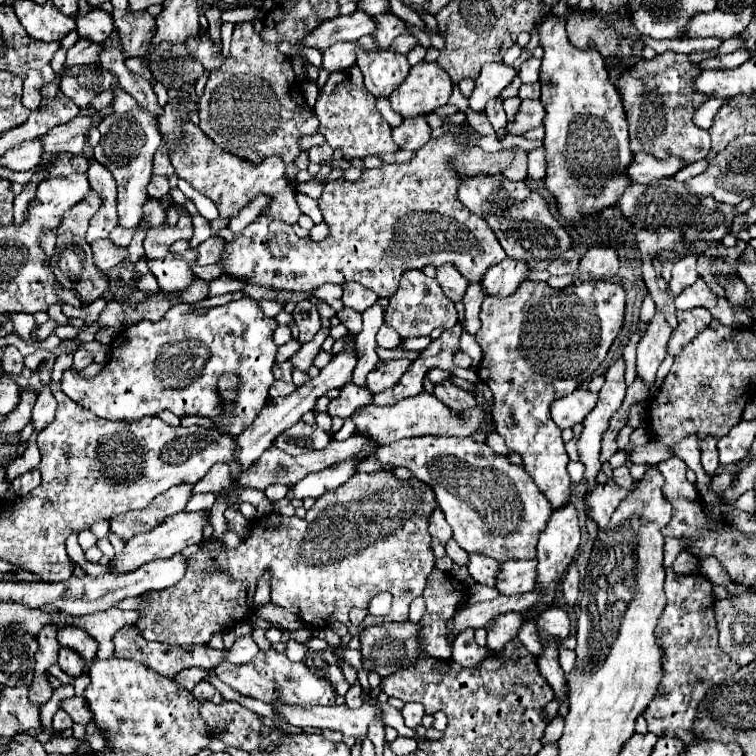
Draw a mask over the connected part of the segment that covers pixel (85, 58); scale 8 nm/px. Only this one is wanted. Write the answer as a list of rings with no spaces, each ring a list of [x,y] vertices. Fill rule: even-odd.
[[[79,39],[69,51],[67,51],[67,61],[65,61],[65,69],[75,67],[75,65],[89,65],[97,61],[97,51],[100,44],[93,43],[89,39]]]

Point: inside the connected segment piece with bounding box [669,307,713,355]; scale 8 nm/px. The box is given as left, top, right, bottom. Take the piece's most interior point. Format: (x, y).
(691, 322)

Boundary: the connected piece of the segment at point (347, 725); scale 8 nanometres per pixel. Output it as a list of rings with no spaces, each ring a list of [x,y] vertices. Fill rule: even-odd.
[[[363,703],[359,709],[349,709],[343,705],[331,705],[331,707],[315,707],[315,709],[295,709],[285,705],[275,705],[275,709],[287,719],[287,723],[297,727],[319,727],[319,729],[333,729],[341,731],[345,737],[365,739],[369,723],[375,719],[381,719],[381,709]]]

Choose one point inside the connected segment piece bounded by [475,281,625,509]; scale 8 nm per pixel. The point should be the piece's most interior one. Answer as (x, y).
(539, 343)

